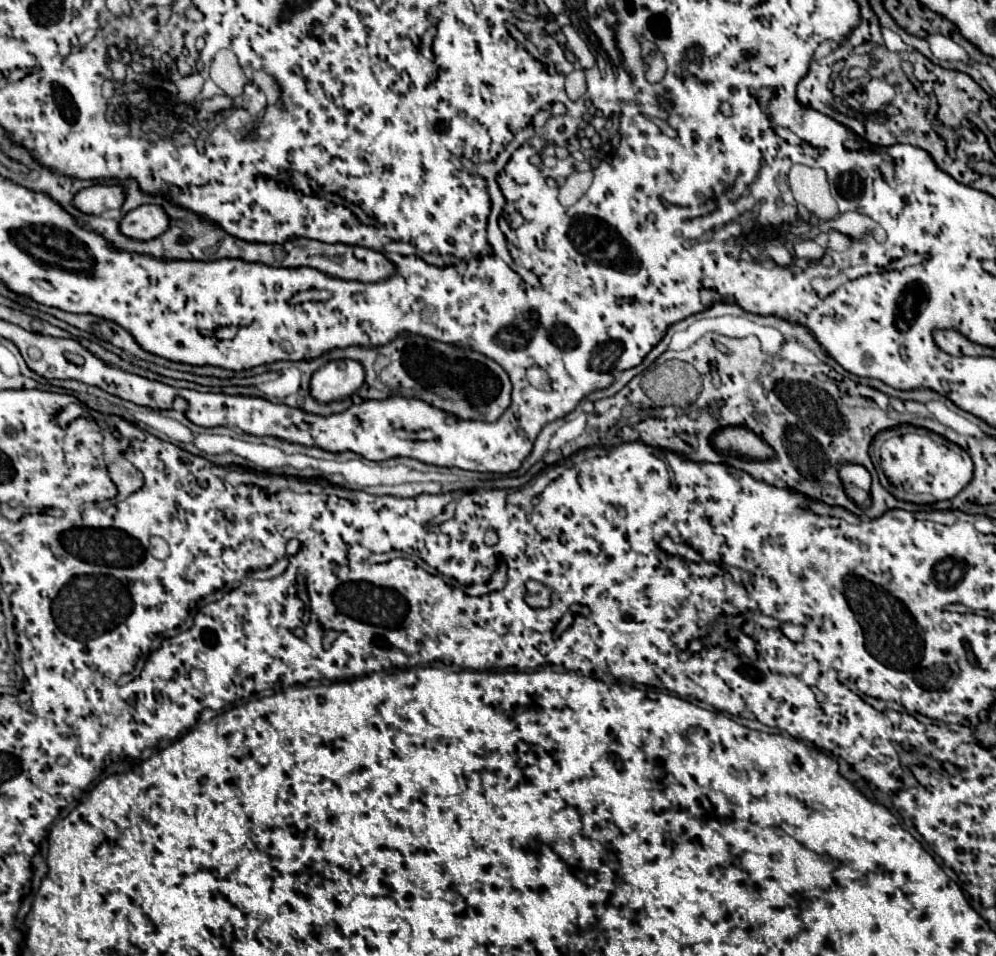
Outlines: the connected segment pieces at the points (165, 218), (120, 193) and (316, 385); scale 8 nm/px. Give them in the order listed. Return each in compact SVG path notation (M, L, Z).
M141 205L129 211L121 221L121 231L133 239L153 239L167 231L171 217L161 205Z
M93 185L79 191L73 203L85 213L103 213L105 209L119 209L125 201L123 185Z
M353 359L329 361L311 377L311 395L321 403L327 399L343 399L343 395L355 393L365 379L363 365Z

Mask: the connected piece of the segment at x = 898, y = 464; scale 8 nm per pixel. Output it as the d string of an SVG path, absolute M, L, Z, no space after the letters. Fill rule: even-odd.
M924 428L921 435L903 435L885 441L881 447L881 467L897 489L931 493L937 501L953 499L973 477L973 461L967 451Z

